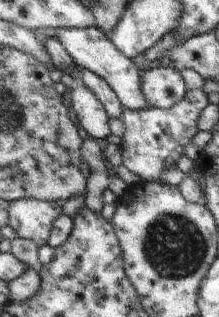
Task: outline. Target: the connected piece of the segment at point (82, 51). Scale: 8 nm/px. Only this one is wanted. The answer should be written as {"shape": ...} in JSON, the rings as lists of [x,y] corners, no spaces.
{"shape":[[[57,29],[53,37],[65,47],[65,51],[73,59],[75,67],[87,69],[87,71],[99,75],[109,85],[109,89],[115,93],[115,97],[119,99],[123,109],[137,113],[137,111],[145,111],[151,107],[141,93],[141,73],[137,71],[133,61],[123,57],[123,53],[119,53],[109,43],[109,39],[103,35],[101,29]]]}

